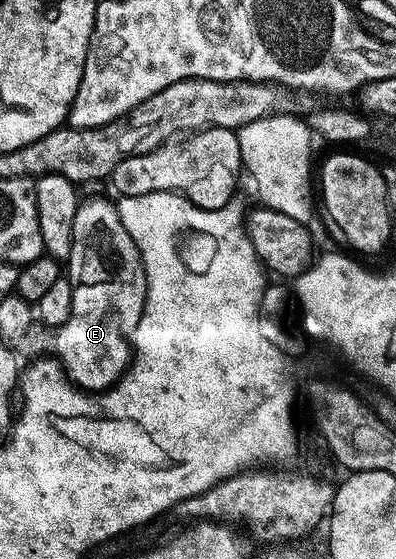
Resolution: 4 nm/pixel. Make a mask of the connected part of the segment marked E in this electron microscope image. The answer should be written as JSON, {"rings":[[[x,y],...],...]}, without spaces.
{"rings":[[[88,200],[81,203],[78,214],[74,214],[74,246],[66,261],[66,279],[72,283],[74,302],[70,318],[55,329],[57,350],[55,355],[62,365],[67,377],[77,389],[89,394],[99,394],[116,384],[133,361],[133,346],[130,338],[142,318],[143,306],[148,293],[148,276],[144,273],[144,263],[134,238],[126,234],[122,218],[115,203],[108,200]]]}

